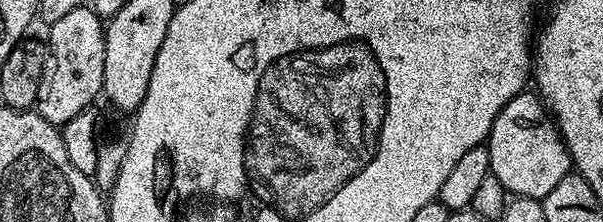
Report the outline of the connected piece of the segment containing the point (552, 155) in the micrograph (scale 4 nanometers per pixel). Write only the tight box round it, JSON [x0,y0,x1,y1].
[486,92,573,200]

